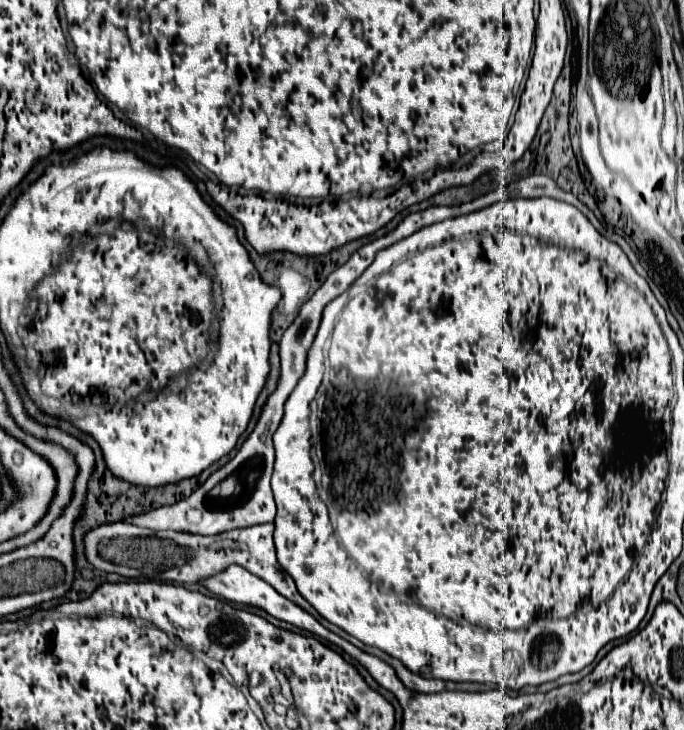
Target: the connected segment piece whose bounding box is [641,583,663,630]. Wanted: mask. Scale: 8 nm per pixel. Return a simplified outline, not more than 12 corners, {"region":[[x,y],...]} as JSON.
{"region":[[657,583],[651,595],[641,630],[648,624],[656,606],[663,600],[662,585]]}

